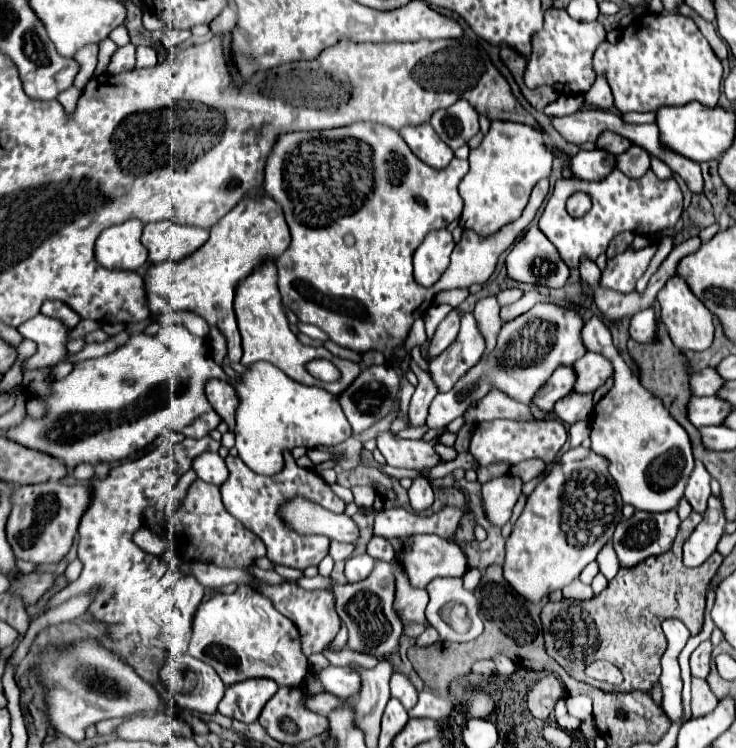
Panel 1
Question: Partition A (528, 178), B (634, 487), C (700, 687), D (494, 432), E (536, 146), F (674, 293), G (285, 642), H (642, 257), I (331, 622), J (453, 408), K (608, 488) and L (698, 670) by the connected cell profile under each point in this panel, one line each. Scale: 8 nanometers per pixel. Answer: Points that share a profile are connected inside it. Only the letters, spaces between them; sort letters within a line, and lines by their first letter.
A E
B
C
D
F
G
H
I
J
K
L

